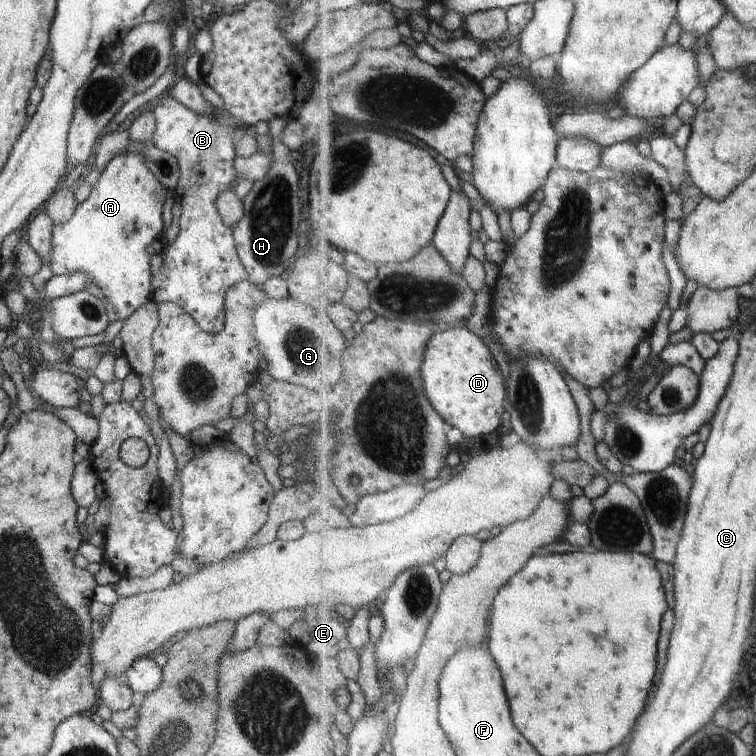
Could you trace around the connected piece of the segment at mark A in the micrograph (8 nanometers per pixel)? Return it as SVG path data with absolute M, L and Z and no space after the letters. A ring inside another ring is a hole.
M130 138L128 148L116 154L103 169L98 182L91 188L90 196L79 204L66 224L52 227L52 254L49 268L53 275L82 271L88 273L104 296L116 309L118 319L132 316L139 306L151 298L152 283L150 254L146 248L157 245L157 236L164 232L162 206L165 186L150 172L144 160L145 146Z

